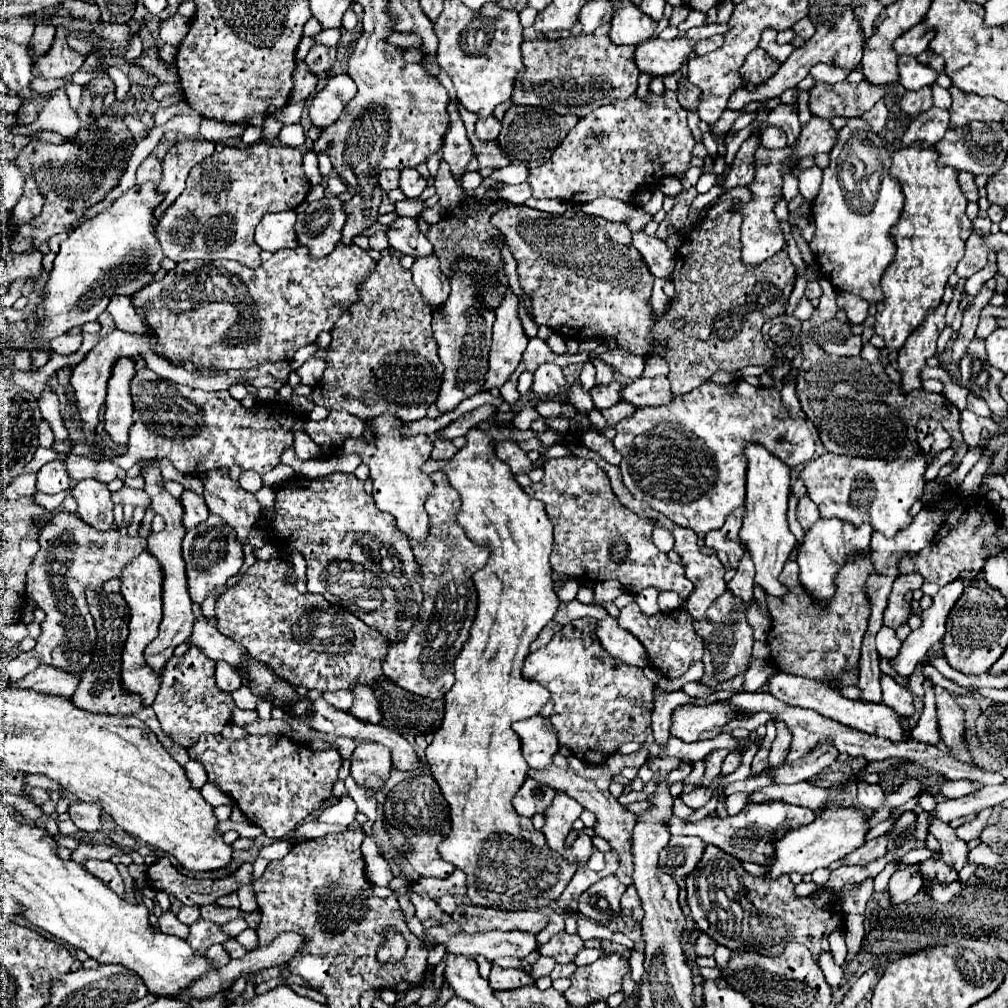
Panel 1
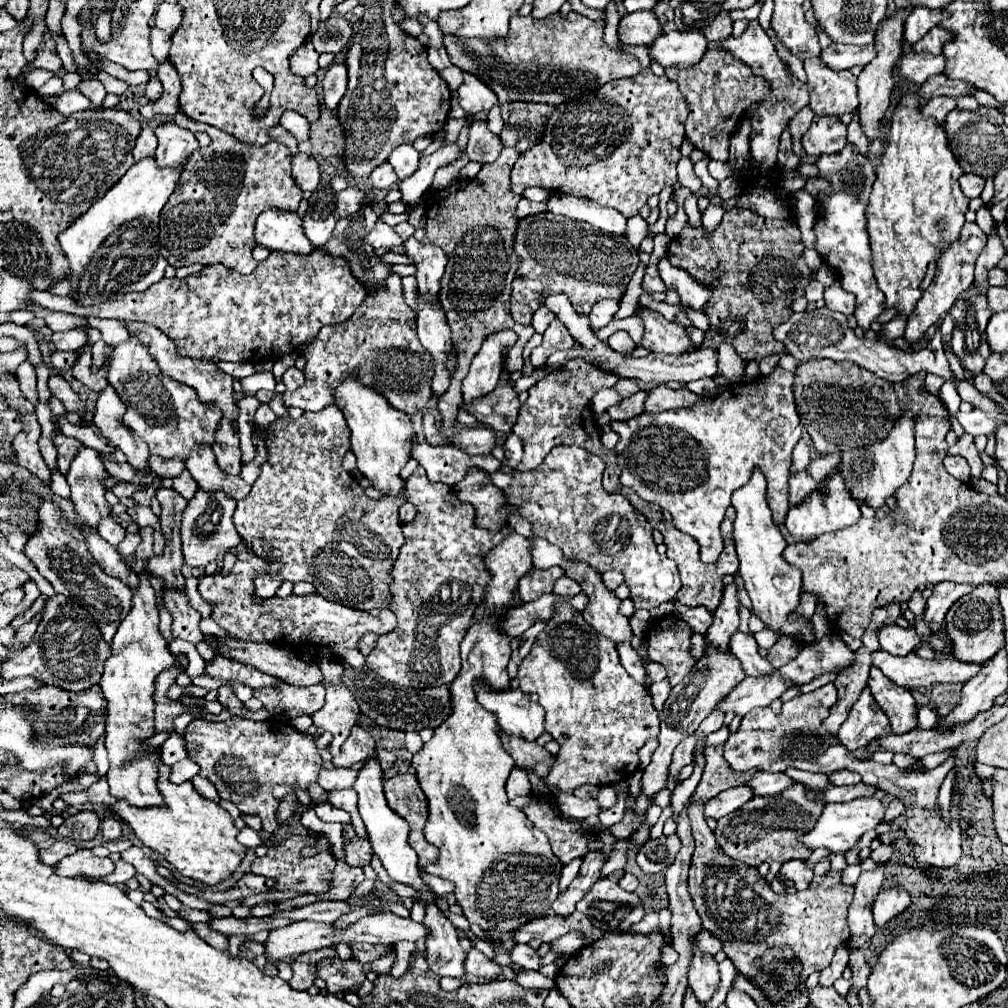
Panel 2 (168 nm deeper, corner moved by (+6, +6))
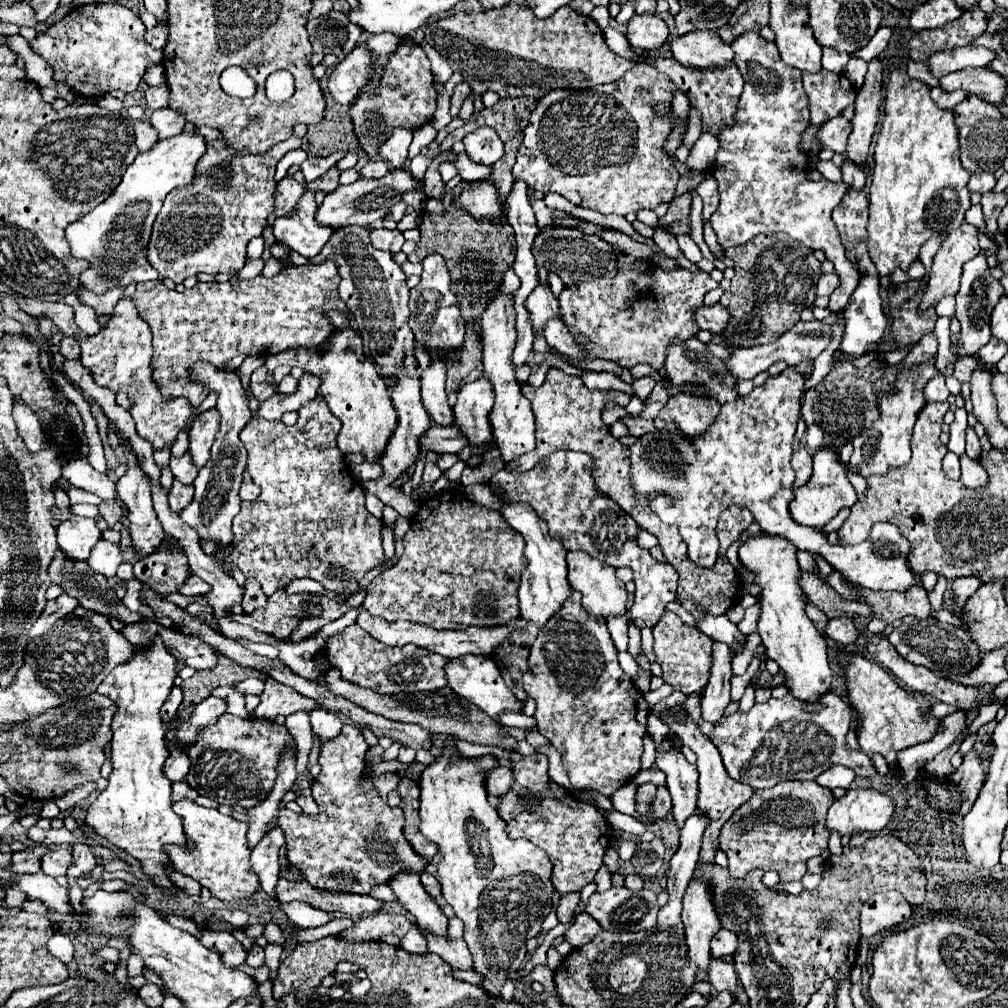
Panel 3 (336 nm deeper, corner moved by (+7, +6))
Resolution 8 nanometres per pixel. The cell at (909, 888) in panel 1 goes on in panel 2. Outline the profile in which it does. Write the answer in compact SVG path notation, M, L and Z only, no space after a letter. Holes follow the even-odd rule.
M891 886L885 888L877 894L875 902L873 902L873 918L877 926L883 926L885 922L889 922L893 916L897 916L899 912L903 912L907 906L911 904L911 896L907 890Z

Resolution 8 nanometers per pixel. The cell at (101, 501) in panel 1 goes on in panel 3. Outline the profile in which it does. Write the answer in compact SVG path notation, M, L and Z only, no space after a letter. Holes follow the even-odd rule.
M104 538L98 540L98 544L94 546L88 566L92 572L96 574L104 574L104 576L114 576L116 568L122 564L122 550L118 544L108 542Z

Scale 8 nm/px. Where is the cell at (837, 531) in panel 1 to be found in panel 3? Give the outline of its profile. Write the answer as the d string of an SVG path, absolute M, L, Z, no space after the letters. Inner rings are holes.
M824 446L812 454L814 460L814 470L802 488L794 490L794 500L790 504L790 514L798 524L812 526L812 528L822 528L826 526L844 506L852 506L856 502L856 490L848 480L848 474L844 466L838 462L838 454L832 446Z

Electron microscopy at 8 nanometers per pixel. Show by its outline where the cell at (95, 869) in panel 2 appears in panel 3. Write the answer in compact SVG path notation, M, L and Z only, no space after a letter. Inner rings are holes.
M52 848L42 856L42 872L48 876L66 876L66 870L72 862L72 854L66 848Z

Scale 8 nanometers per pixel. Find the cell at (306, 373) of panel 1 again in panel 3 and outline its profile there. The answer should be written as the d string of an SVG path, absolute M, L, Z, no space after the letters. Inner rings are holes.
M288 374L288 376L284 376L284 380L276 386L276 392L278 392L278 394L292 394L292 392L296 392L296 388L298 388L298 380Z

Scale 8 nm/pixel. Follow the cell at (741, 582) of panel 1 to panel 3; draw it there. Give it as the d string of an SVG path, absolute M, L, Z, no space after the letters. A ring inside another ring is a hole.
M714 642L712 646L712 654L714 654L714 664L712 664L712 674L710 680L704 688L704 698L702 698L702 718L706 722L716 724L728 702L730 702L730 678L732 678L732 670L730 670L730 648L724 642Z

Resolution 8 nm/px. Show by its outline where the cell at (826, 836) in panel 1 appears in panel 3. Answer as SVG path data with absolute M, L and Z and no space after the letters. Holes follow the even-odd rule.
M850 788L844 798L834 800L828 808L828 830L848 832L880 832L894 814L894 800L876 788Z

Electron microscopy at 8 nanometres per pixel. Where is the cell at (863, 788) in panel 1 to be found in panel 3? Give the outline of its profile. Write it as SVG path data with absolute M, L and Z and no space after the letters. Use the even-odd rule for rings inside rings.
M832 766L828 768L828 772L822 772L816 782L824 788L850 788L850 784L854 782L856 774L850 770L850 768L844 768L844 766Z

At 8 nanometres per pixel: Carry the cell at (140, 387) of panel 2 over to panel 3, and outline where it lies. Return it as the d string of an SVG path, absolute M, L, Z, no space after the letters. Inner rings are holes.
M122 298L114 306L112 320L96 336L88 336L84 330L80 330L76 326L74 310L64 302L58 302L58 304L46 302L46 308L42 310L42 314L48 314L48 318L54 322L54 326L58 326L58 330L64 336L72 336L74 340L78 340L78 344L82 348L82 358L80 360L86 368L92 370L92 376L94 376L98 386L110 388L114 392L122 390L122 392L128 394L128 398L132 400L130 414L136 422L136 430L142 438L152 442L154 450L162 450L162 448L172 446L178 432L192 424L194 408L188 404L188 400L178 398L178 400L164 402L156 384L150 378L150 374L152 374L152 368L150 368L152 334L150 334L148 324L136 312L136 306L134 306L132 298Z

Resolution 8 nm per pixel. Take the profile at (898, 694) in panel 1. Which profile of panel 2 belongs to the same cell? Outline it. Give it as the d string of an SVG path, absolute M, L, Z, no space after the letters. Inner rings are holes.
M875 666L871 668L871 676L869 676L867 684L869 684L879 708L887 714L895 734L905 734L917 726L915 700L907 688L893 684Z

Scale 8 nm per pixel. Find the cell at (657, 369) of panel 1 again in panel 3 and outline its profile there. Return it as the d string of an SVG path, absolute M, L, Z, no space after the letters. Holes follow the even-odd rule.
M538 278L538 288L532 290L532 294L526 300L526 308L532 316L532 326L534 332L542 332L544 324L550 318L560 318L560 310L558 310L558 298L552 294L548 282L544 282L542 278Z

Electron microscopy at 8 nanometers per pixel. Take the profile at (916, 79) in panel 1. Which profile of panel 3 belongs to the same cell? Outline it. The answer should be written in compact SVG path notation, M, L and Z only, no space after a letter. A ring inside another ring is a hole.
M964 46L964 48L952 48L944 52L936 52L928 64L932 68L934 76L946 76L948 72L956 72L962 68L984 68L994 60L996 54L992 54L986 46Z

